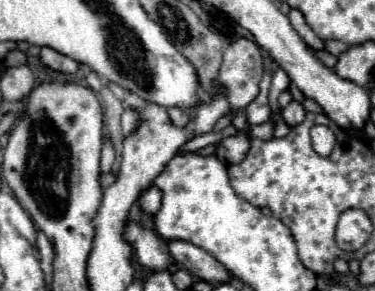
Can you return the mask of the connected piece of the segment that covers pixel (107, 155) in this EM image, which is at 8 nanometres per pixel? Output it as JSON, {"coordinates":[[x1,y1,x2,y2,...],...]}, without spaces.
{"coordinates":[[104,139,104,145,102,145,102,159,100,159,100,171,102,171,102,173,110,173,112,163,114,163,114,147,112,147,110,139]]}

